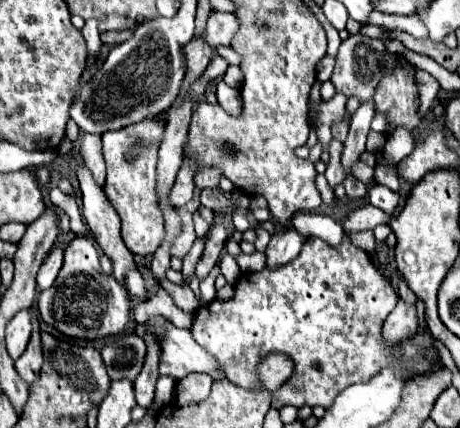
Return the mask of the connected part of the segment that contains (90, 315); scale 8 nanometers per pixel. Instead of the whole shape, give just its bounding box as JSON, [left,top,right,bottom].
[37,235,131,341]

